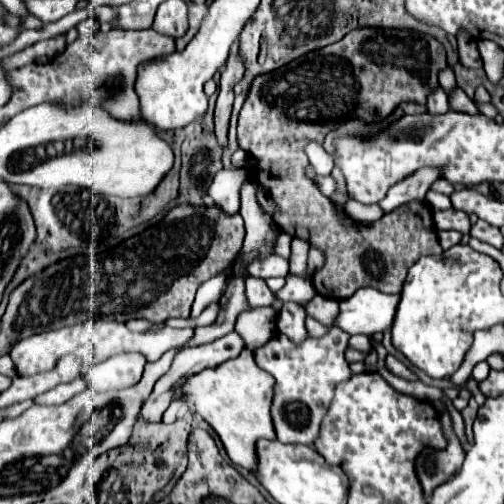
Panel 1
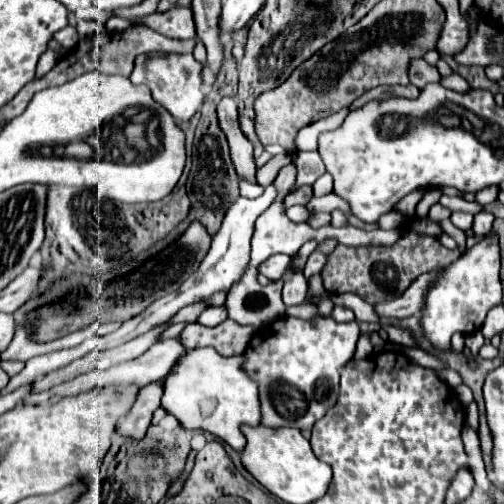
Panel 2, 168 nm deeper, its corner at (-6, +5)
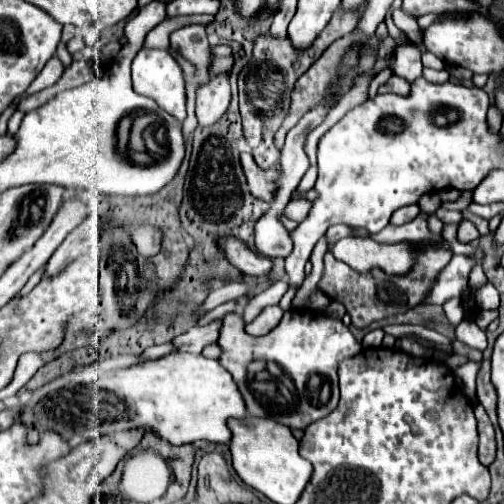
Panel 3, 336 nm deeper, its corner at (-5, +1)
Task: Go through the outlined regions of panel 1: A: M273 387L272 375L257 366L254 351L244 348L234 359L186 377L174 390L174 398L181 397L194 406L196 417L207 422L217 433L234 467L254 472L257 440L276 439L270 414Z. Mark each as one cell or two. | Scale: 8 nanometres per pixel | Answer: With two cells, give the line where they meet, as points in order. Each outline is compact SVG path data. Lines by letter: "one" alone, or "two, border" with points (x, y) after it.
A: one

